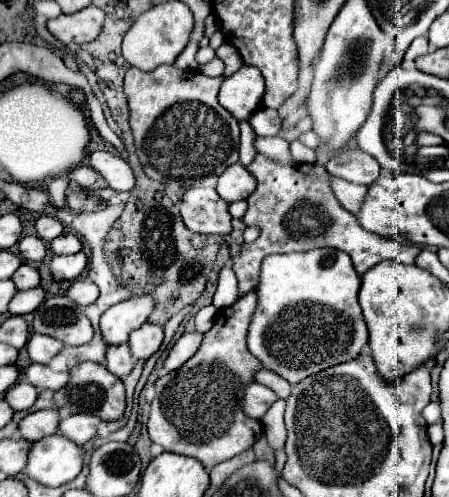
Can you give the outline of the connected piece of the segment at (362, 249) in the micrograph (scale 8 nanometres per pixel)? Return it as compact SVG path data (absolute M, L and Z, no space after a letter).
M257 154L255 160L247 166L247 170L255 176L257 190L247 198L249 206L243 216L243 222L245 222L245 226L259 228L261 234L255 242L243 244L241 254L233 260L233 270L231 270L231 266L225 266L221 270L219 286L213 296L215 308L229 308L231 304L235 304L239 294L243 296L243 294L255 290L259 286L261 262L269 254L307 252L313 248L331 246L331 248L347 252L359 274L363 274L365 270L369 270L375 264L389 260L389 258L403 262L403 264L415 262L415 256L419 254L421 246L415 246L409 242L399 242L399 240L387 238L387 236L379 236L379 234L367 232L359 226L359 220L353 214L361 208L363 198L367 194L367 186L351 184L341 178L331 178L329 172L325 170L325 166L321 166L321 164L281 164L281 162L275 162L263 154Z

